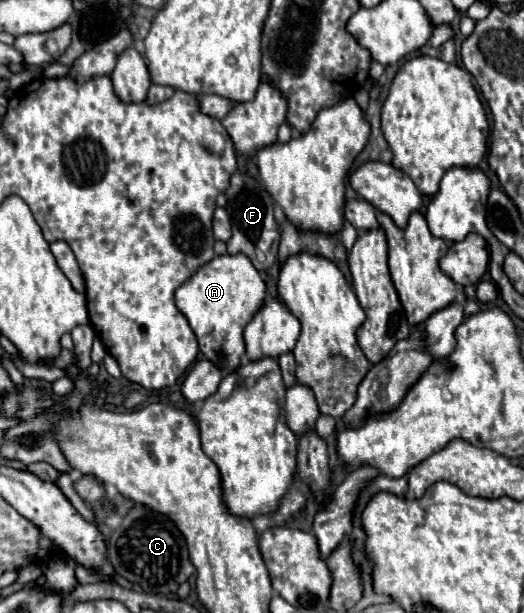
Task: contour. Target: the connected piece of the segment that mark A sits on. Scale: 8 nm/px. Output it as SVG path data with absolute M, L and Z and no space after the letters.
M244 254L214 256L176 290L176 306L190 322L200 352L208 360L218 362L224 376L240 366L240 358L244 356L244 326L250 322L254 312L258 312L264 298L266 284Z

